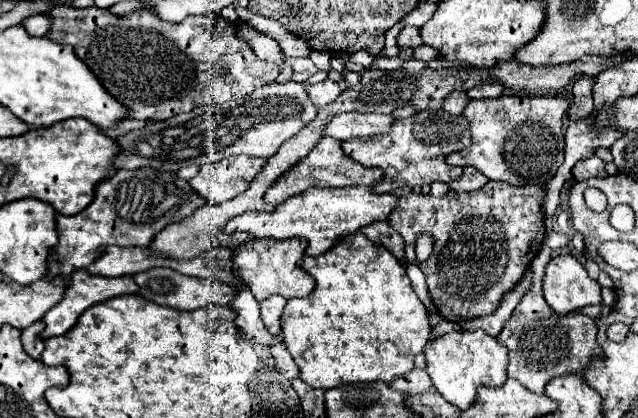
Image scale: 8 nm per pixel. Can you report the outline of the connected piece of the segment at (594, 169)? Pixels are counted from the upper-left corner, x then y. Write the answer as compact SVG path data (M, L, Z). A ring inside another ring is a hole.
M590 156L590 158L586 158L586 160L580 160L576 166L574 166L574 170L572 170L572 176L576 176L576 180L588 180L588 178L594 178L594 176L598 176L598 178L604 178L604 176L608 176L606 174L606 170L604 170L604 162L598 158L598 156Z

